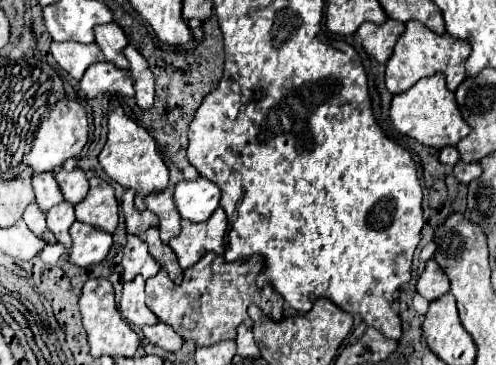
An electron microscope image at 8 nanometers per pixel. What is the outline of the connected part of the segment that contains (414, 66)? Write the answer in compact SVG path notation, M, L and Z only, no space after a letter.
M408 20L404 26L406 26L404 34L398 38L394 52L392 52L390 60L386 62L386 88L392 94L400 94L400 92L406 92L410 86L414 86L420 78L442 72L446 76L448 88L452 92L456 92L456 88L466 78L464 62L472 52L470 44L464 40L452 38L450 34L434 34L424 24L414 22L414 20Z

